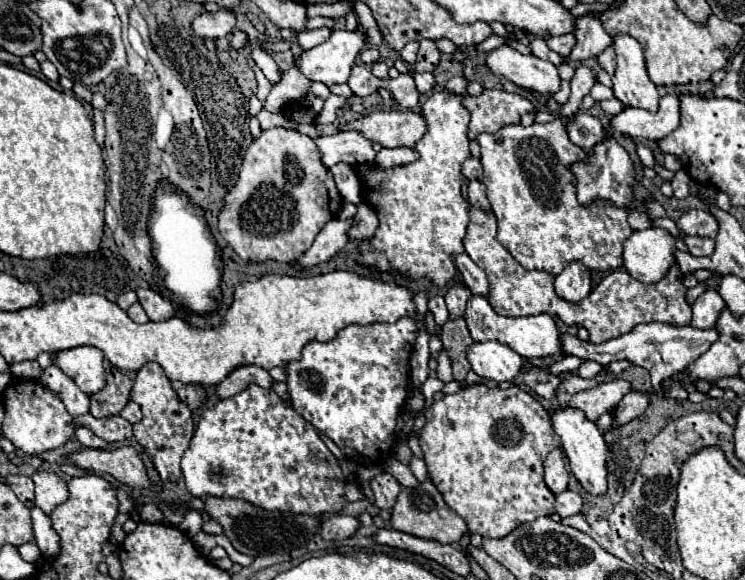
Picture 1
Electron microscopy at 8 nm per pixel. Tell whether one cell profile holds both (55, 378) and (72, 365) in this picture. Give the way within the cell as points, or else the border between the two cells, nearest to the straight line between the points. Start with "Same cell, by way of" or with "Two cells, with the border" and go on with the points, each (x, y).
Two cells, with the border (54, 362), (83, 392)

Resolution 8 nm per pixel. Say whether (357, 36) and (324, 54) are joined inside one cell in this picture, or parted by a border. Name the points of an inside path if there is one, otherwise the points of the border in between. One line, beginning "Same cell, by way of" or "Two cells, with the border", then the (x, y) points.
Same cell, by way of (339, 43), (336, 54)

